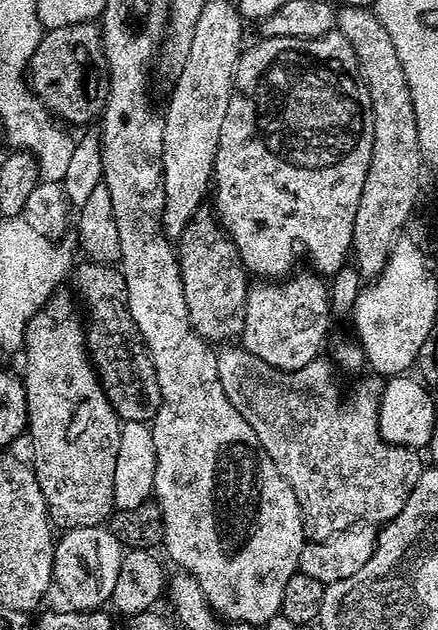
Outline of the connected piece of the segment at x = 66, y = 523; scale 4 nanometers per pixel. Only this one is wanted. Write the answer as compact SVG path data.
M53 296L35 313L35 316L28 322L27 329L24 330L21 352L27 355L27 365L24 366L23 372L21 371L21 379L23 389L27 395L27 432L29 433L29 437L31 436L31 454L33 456L33 458L31 457L31 465L35 469L35 477L41 488L42 496L45 498L48 519L56 527L61 526L60 529L66 530L77 527L102 525L114 511L114 476L119 444L121 442L121 421L105 394L103 383L100 382L99 374L95 371L95 365L91 363L91 357L89 355L89 349L86 346L86 337L84 335L85 324L81 319L80 309L78 308L79 312L75 309L76 301L74 299L71 301L67 296Z

